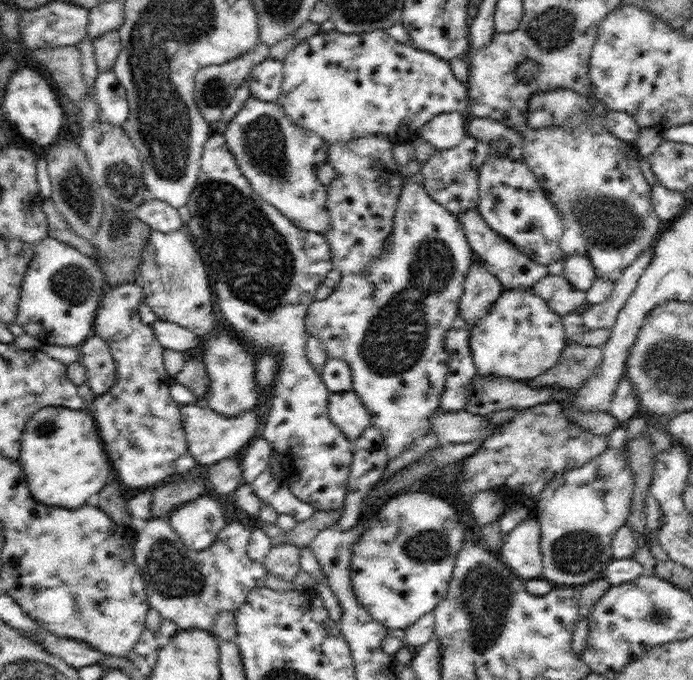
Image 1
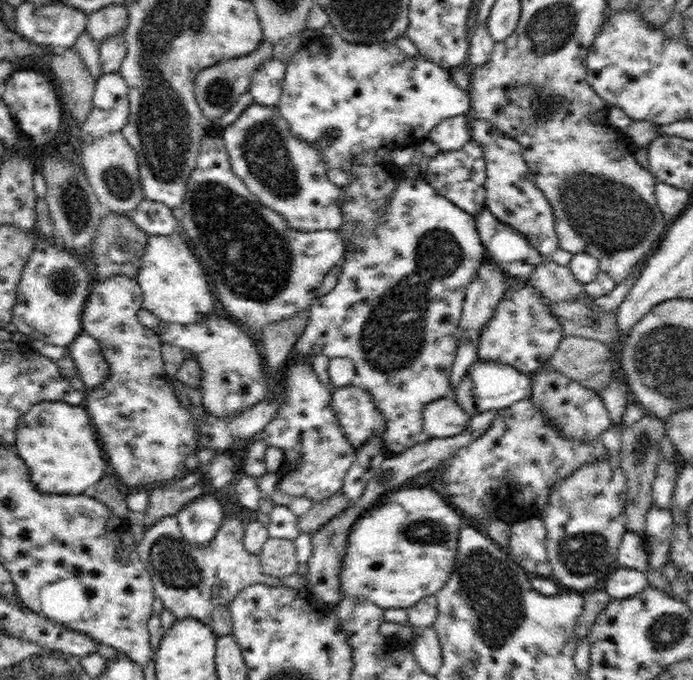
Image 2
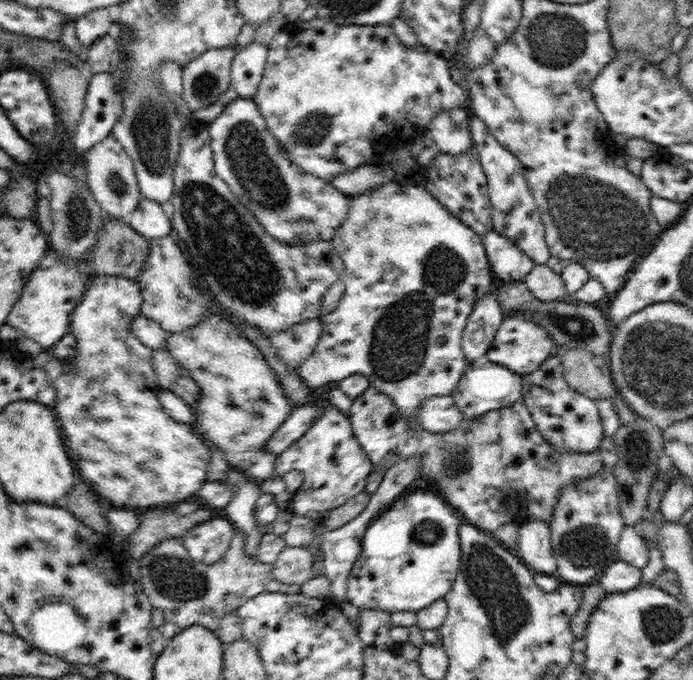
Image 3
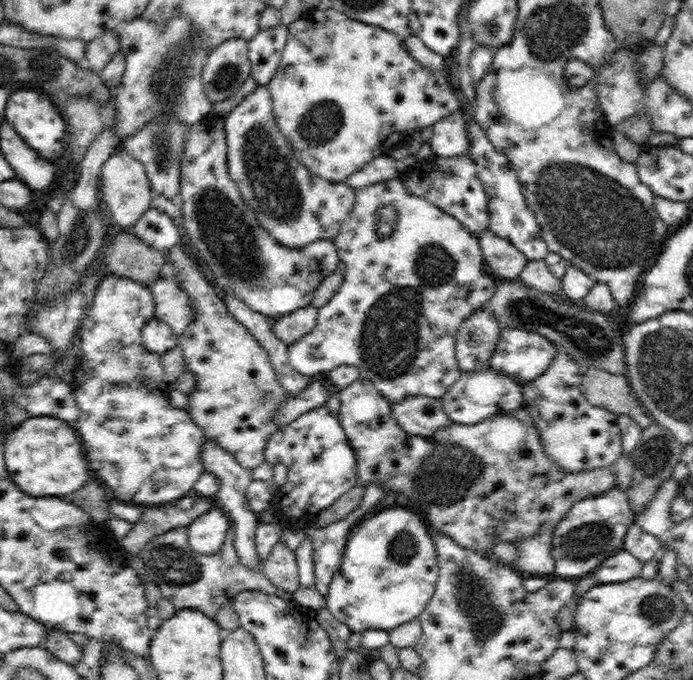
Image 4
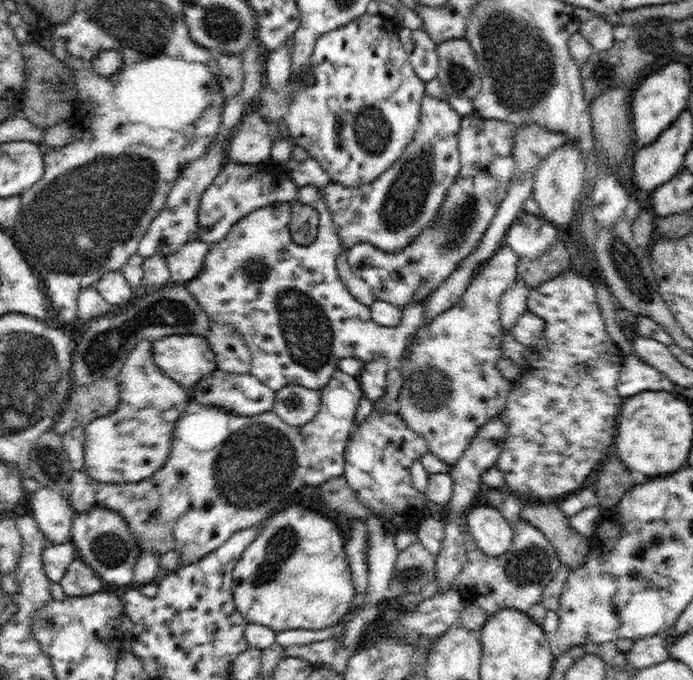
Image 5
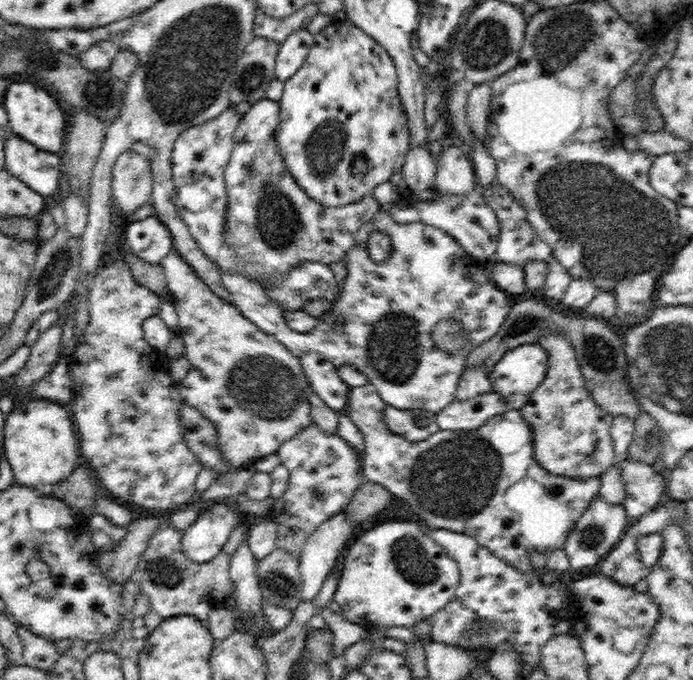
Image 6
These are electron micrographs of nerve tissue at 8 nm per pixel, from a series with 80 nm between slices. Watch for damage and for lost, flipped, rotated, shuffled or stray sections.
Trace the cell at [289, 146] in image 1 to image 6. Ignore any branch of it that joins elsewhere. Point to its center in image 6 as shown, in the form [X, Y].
[270, 225]

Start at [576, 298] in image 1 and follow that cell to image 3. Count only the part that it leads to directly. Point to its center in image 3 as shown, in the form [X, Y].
[546, 285]

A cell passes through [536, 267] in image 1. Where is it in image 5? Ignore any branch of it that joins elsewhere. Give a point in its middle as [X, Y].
[188, 260]

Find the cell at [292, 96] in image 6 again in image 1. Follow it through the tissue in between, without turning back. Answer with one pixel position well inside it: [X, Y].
[343, 87]

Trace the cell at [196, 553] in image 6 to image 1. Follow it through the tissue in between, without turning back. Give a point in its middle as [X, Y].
[198, 524]

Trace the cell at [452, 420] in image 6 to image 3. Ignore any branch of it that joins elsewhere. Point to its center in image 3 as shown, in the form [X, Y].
[485, 388]

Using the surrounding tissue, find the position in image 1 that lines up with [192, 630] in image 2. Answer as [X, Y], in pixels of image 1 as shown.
[192, 637]

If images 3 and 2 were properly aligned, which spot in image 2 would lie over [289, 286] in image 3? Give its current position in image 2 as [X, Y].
[293, 273]

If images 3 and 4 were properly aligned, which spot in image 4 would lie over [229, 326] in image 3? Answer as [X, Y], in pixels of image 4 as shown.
[230, 319]

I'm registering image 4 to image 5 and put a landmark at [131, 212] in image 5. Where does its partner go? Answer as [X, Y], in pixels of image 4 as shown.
[553, 214]

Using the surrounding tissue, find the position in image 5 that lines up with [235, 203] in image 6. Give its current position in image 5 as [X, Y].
[445, 198]

